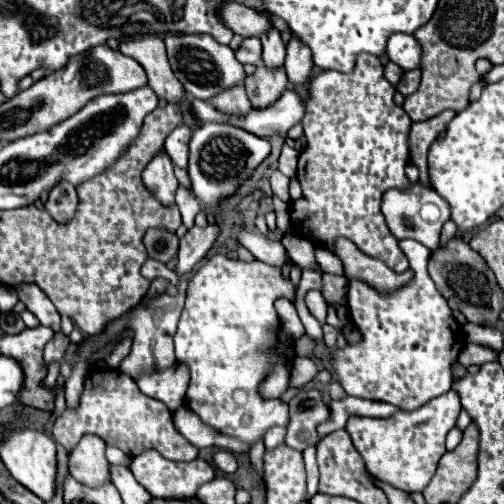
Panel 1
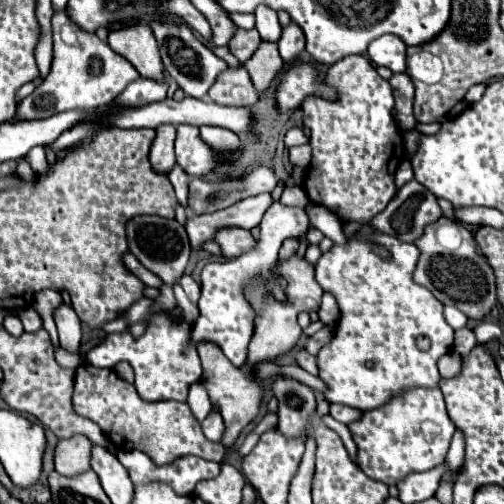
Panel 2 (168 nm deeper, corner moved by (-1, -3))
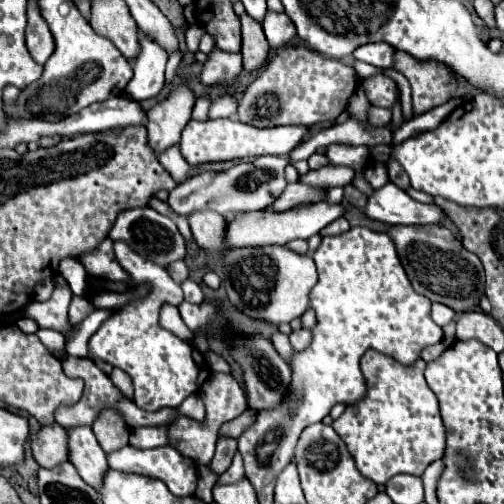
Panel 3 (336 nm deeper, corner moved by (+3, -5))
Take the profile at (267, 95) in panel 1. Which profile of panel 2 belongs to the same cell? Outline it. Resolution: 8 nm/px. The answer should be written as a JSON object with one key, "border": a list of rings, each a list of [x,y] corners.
{"border":[[[262,41],[262,45],[254,51],[254,57],[248,59],[244,63],[244,67],[248,69],[250,79],[256,85],[256,89],[260,93],[264,93],[270,87],[270,83],[274,81],[274,77],[278,75],[278,71],[282,69],[282,63],[284,61],[278,55],[276,43]]]}

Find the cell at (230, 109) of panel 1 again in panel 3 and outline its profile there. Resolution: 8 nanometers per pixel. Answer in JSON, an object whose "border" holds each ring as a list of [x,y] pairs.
{"border":[[[214,51],[204,63],[202,85],[204,87],[216,87],[216,85],[228,87],[240,77],[240,73],[242,73],[242,55]]]}

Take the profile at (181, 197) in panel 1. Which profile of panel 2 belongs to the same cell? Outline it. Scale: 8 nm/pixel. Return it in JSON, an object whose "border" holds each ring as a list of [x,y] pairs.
{"border":[[[174,165],[172,171],[168,173],[168,179],[172,181],[172,185],[176,189],[178,203],[186,205],[188,203],[188,181],[190,181],[190,177],[184,175],[184,171],[180,171],[180,165]]]}

